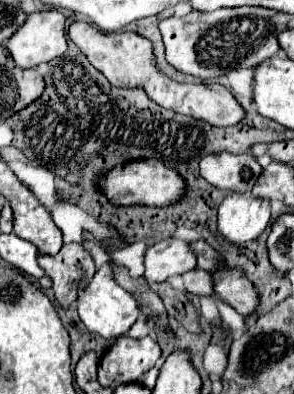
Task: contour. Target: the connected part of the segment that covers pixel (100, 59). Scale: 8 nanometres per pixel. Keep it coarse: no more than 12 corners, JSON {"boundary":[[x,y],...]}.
{"boundary":[[71,22],[69,38],[113,84],[159,106],[235,126],[243,106],[221,84],[157,74],[151,42]]}

